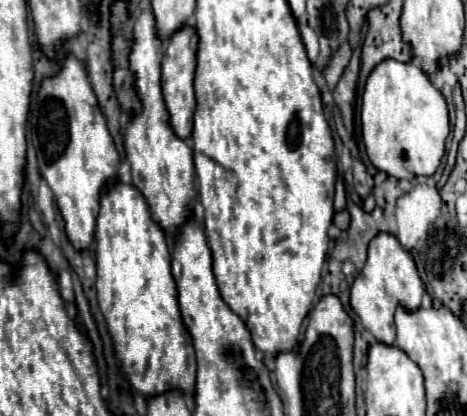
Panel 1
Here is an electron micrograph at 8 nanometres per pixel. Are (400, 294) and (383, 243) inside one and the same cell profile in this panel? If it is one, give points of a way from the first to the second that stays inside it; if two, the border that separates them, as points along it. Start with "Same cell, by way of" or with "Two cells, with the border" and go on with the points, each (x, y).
Same cell, by way of (386, 273)

